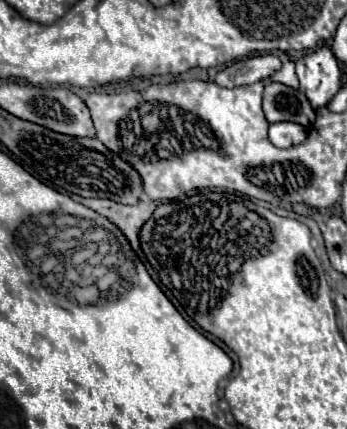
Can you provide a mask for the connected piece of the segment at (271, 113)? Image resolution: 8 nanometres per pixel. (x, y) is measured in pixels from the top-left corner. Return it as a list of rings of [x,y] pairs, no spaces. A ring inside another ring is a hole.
[[[265,83],[263,89],[263,113],[269,123],[293,121],[303,127],[311,127],[315,121],[315,111],[309,105],[309,99],[283,83]]]

